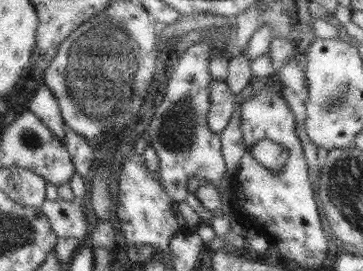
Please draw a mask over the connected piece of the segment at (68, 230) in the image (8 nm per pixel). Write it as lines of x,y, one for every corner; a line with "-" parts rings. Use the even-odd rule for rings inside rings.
46,199
40,208
59,238
76,237
83,240
88,235
88,220
82,200

